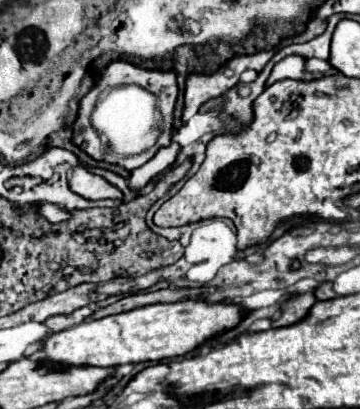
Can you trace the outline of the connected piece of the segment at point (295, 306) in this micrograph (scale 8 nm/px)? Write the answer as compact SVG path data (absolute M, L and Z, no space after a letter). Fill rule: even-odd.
M313 293L291 297L287 301L287 307L283 309L283 315L273 321L273 327L279 329L279 327L289 327L289 325L295 325L295 323L303 321L309 315L309 311L315 303L317 303L317 299L315 299Z

